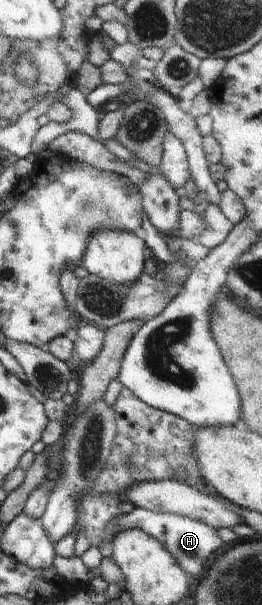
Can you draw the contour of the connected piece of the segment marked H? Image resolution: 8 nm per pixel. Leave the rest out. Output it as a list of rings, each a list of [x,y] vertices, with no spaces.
[[[140,507],[134,508],[130,513],[120,514],[112,522],[112,528],[118,528],[119,531],[138,529],[154,536],[170,552],[170,556],[174,556],[174,562],[178,562],[178,566],[192,578],[196,578],[204,570],[204,563],[212,556],[212,552],[216,552],[223,545],[223,541],[216,534],[217,530],[206,526],[200,520],[190,520],[178,514],[154,512]]]

